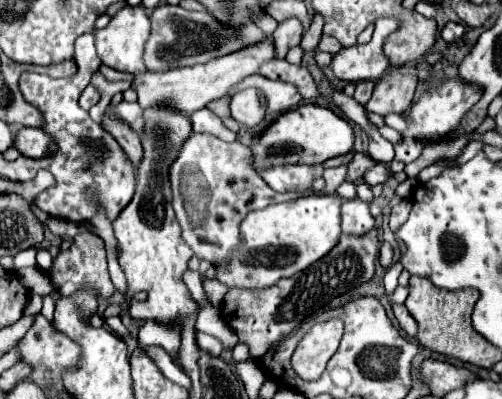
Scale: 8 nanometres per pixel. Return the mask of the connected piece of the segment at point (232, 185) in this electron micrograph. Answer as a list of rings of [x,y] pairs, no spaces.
[[[192,133],[176,161],[170,167],[172,207],[176,221],[182,227],[182,239],[198,259],[210,261],[214,267],[230,257],[240,245],[240,221],[254,209],[264,209],[274,203],[292,201],[298,197],[316,195],[314,189],[302,193],[276,193],[254,169],[252,149],[240,141],[226,143],[214,135]]]

